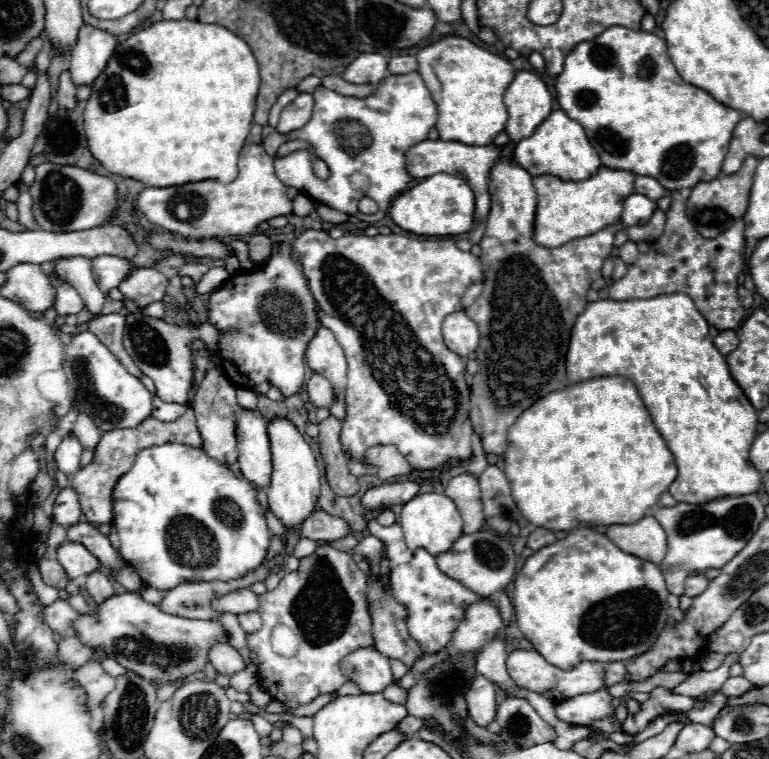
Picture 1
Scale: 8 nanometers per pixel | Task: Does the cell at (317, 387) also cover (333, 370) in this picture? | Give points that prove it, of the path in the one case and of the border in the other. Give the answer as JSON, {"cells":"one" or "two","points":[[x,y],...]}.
{"cells":"two","points":[[310,372],[316,371],[318,374],[323,374],[332,382],[335,390],[335,400],[329,407]]}

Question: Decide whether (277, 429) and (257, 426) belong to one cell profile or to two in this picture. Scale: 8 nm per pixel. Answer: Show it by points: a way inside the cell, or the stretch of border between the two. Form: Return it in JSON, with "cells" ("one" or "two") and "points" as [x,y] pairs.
{"cells":"two","points":[[265,490],[270,485],[271,475],[273,472],[272,451],[270,448],[270,437],[268,436],[269,421]]}

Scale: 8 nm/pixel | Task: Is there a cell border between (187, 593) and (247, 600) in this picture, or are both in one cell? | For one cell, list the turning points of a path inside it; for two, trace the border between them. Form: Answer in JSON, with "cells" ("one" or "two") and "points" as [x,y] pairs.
{"cells":"two","points":[[220,616],[219,612],[216,612],[211,607],[212,598],[228,594],[229,591],[241,590],[242,588],[250,588]]}

